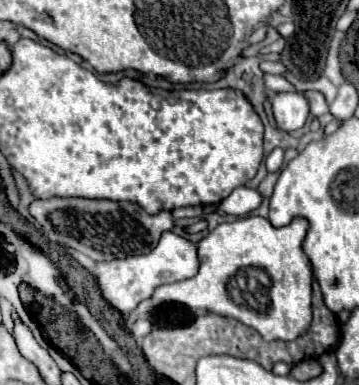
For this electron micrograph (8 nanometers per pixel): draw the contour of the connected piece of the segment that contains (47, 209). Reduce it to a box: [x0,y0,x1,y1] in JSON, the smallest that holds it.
[29,198,175,262]

